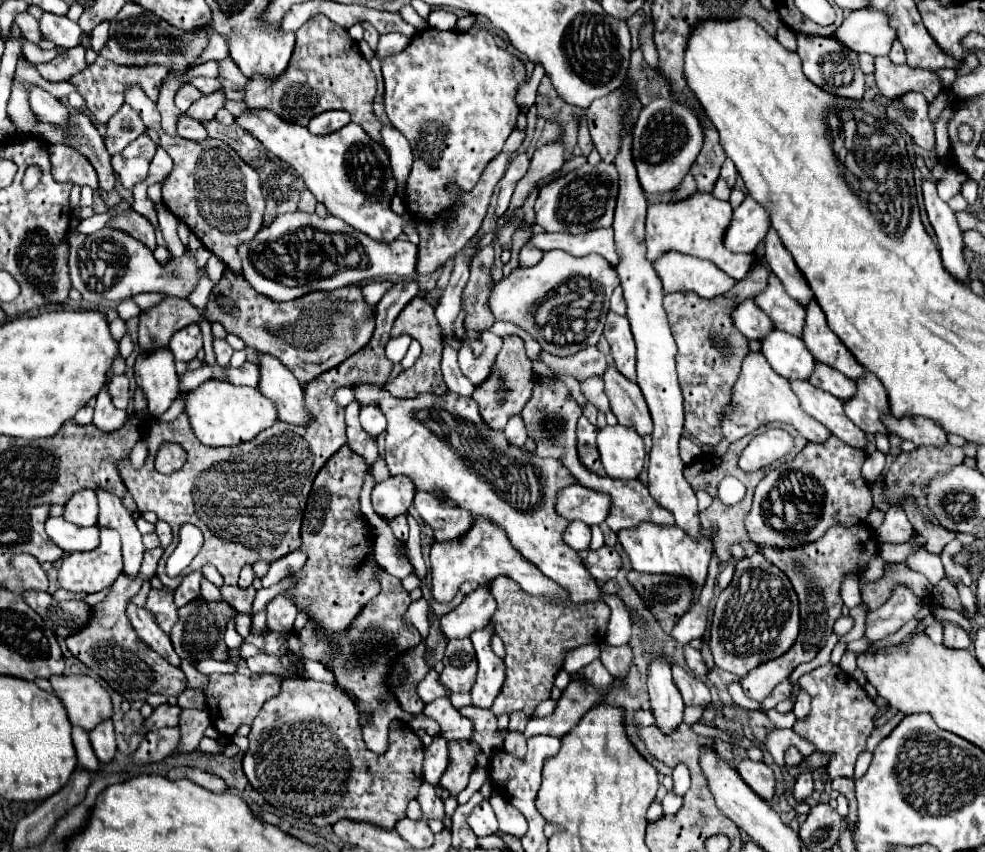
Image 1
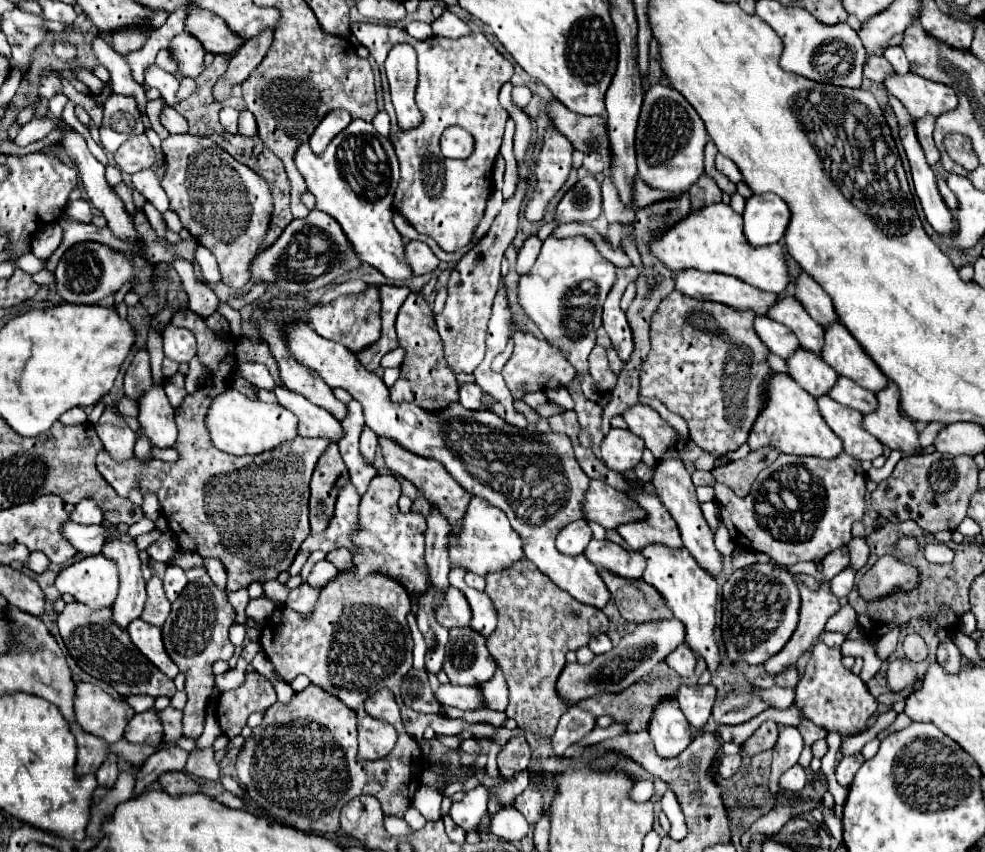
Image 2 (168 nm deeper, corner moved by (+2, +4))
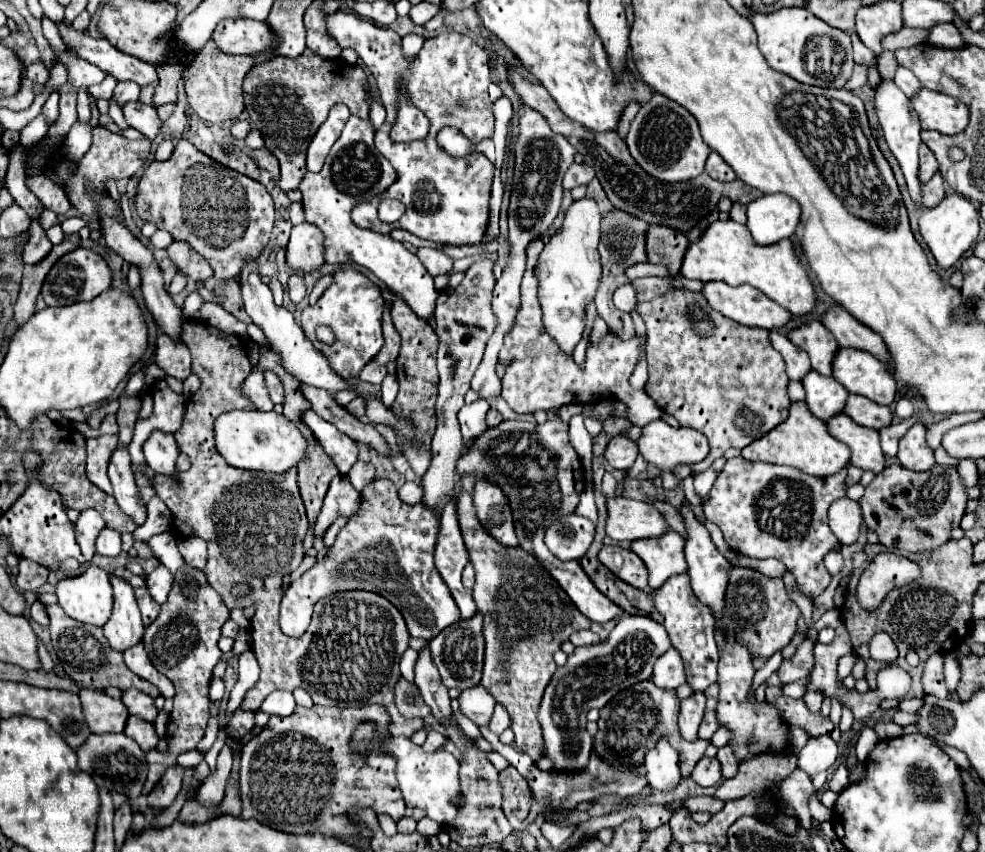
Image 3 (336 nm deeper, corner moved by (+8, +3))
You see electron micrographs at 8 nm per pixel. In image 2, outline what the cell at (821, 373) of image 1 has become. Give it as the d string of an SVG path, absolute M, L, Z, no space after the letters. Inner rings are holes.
M839 378L839 386L835 386L835 390L831 390L829 394L835 402L849 406L861 414L871 414L877 408L877 396L871 394L869 390L863 390L859 384L847 380L847 378Z

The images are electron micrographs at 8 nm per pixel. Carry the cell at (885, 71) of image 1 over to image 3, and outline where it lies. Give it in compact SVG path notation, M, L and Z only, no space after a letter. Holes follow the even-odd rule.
M925 87L911 99L911 107L919 115L923 129L935 129L945 135L955 135L969 123L969 111L965 103L945 93L929 91Z

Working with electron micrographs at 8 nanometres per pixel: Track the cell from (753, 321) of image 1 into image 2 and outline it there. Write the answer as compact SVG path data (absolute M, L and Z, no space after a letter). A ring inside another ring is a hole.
M757 318L755 330L757 330L759 338L763 340L763 344L781 358L791 358L791 354L801 348L797 336L789 328L785 328L783 324L779 324L771 318Z

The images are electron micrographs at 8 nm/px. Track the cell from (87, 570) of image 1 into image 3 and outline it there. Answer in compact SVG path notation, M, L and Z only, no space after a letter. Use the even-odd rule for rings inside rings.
M89 565L85 573L77 575L77 577L65 577L57 583L57 597L59 597L59 605L65 609L65 613L73 619L79 619L83 623L93 623L93 625L105 625L105 621L111 615L111 607L113 607L113 591L111 591L111 583L109 583L109 575L105 569L97 567L97 565Z

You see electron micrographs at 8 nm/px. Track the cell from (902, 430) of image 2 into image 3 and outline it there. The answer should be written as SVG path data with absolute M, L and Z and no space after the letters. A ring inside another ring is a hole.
M915 423L901 439L899 439L899 461L903 467L913 471L927 471L935 465L933 451L925 443L925 427Z

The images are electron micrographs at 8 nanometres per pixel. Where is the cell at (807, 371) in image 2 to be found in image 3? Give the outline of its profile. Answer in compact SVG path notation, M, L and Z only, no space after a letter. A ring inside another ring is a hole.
M811 369L803 379L803 387L805 387L805 401L813 411L813 415L817 415L819 419L827 421L829 417L843 411L847 391L845 387L841 387L841 383L837 383L837 379L817 375L817 371Z

